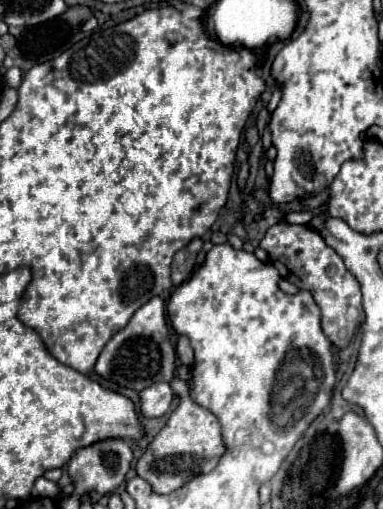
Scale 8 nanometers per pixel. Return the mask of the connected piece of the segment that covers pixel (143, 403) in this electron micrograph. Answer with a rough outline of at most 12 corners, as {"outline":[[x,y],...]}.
{"outline":[[167,382],[139,392],[139,412],[161,418],[173,402]]}

